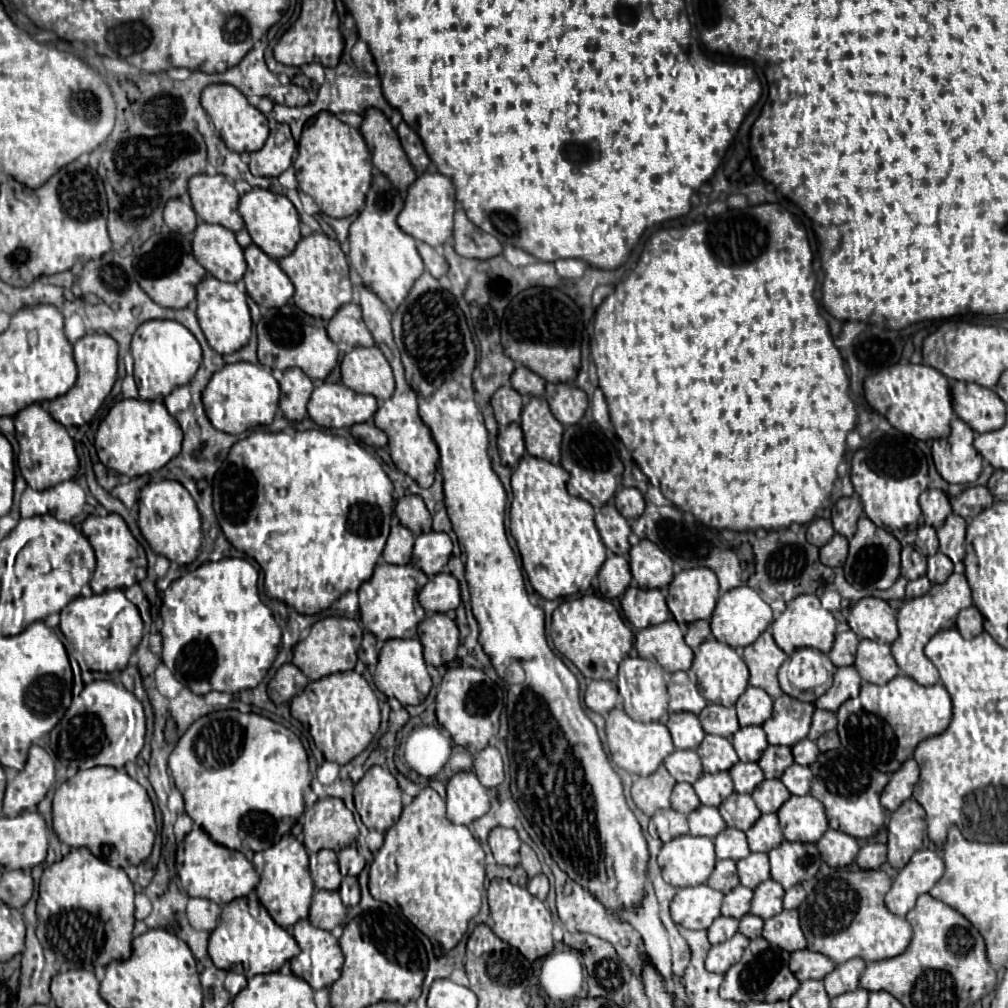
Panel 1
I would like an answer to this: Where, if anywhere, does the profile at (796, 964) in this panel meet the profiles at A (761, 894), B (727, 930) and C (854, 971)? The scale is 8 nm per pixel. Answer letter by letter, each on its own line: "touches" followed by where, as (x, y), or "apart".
A: apart
B: apart
C: touches (829, 972)

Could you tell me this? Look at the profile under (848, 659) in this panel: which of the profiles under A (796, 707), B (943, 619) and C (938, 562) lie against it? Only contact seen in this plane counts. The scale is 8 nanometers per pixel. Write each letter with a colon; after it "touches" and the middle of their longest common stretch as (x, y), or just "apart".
A: apart
B: apart
C: apart

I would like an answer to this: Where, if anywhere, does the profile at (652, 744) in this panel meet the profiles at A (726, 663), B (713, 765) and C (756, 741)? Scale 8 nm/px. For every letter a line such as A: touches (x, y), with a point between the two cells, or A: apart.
A: apart
B: apart
C: apart

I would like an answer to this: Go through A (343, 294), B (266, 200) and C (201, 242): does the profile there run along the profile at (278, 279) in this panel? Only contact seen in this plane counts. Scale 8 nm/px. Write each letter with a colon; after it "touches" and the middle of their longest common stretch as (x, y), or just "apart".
A: touches (287, 277)
B: touches (264, 251)
C: touches (245, 263)

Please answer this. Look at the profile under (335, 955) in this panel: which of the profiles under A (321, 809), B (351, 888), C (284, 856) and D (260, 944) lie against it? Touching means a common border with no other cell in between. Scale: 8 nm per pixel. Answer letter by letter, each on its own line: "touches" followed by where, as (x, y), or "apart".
A: apart
B: apart
C: touches (298, 921)
D: touches (297, 945)

